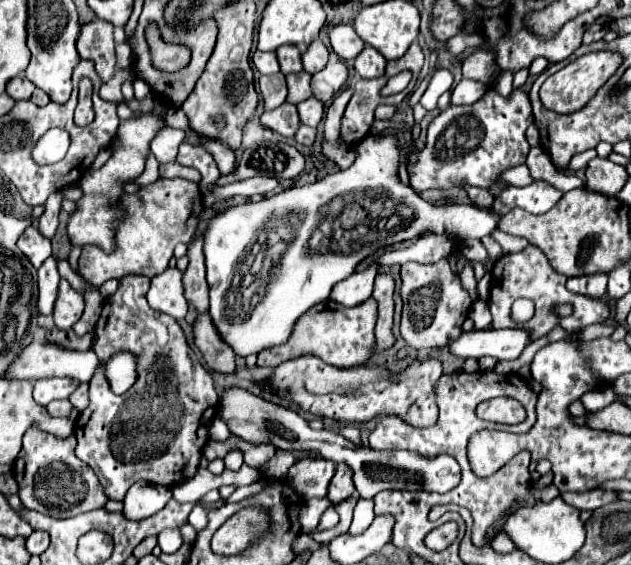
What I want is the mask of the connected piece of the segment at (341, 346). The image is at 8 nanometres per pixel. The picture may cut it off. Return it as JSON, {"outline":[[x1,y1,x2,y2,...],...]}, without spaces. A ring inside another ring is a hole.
{"outline":[[372,297,356,307,344,307,336,301,328,301,326,307,324,303,320,303,312,307,306,315,302,315,302,319,298,319,290,339,284,345,262,351,258,355,258,365,276,367,278,363,290,361,292,357,310,353,334,367,356,367,366,363,370,359,370,351,374,351,374,327,376,327,376,301]]}

